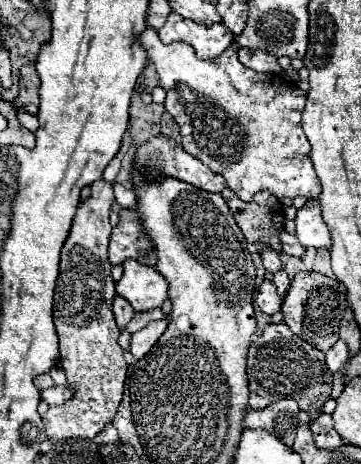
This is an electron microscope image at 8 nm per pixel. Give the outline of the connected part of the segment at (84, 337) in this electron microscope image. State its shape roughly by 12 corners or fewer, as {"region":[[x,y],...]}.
{"region":[[97,180],[61,250],[53,320],[77,394],[47,436],[95,438],[121,404],[107,260],[113,184]]}

